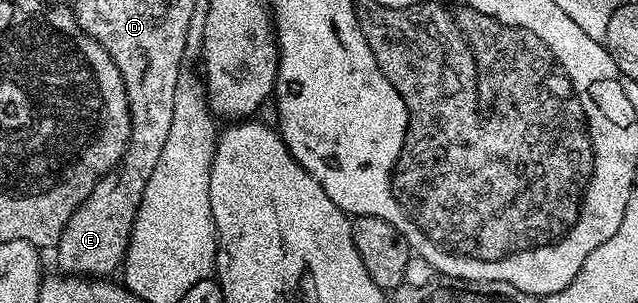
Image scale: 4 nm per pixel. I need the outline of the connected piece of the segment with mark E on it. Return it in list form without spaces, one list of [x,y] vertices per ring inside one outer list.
[[[122,76],[126,87],[126,97],[130,107],[130,145],[122,161],[107,174],[98,179],[98,184],[88,194],[88,198],[75,210],[64,234],[58,239],[56,253],[58,264],[63,273],[83,278],[106,278],[109,272],[123,267],[126,252],[130,249],[130,233],[134,231],[134,220],[138,217],[138,207],[142,205],[144,186],[148,186],[148,178],[152,178],[152,170],[156,170],[156,162],[160,162],[160,150],[164,150],[164,141],[168,138],[168,130],[172,126],[172,109],[176,103],[178,83],[174,76]]]

